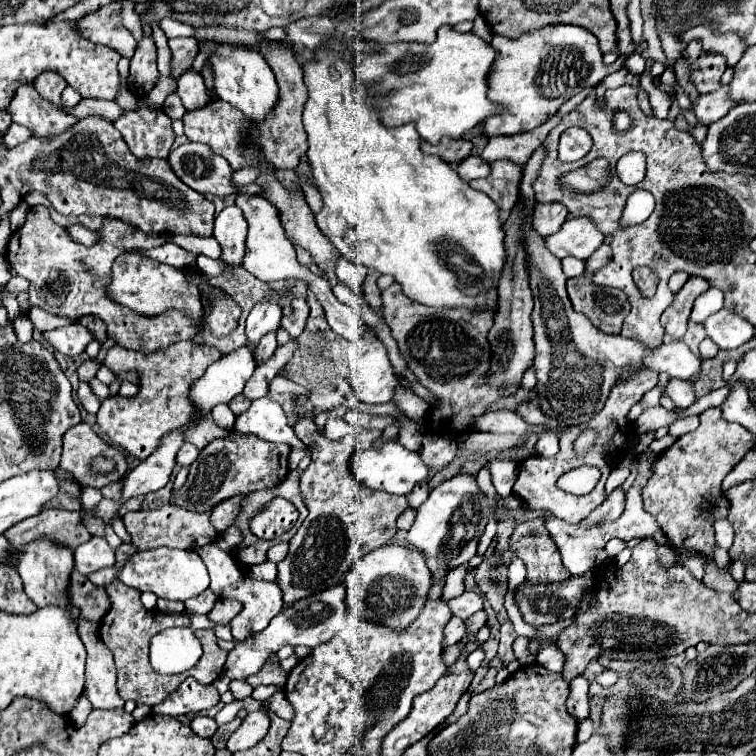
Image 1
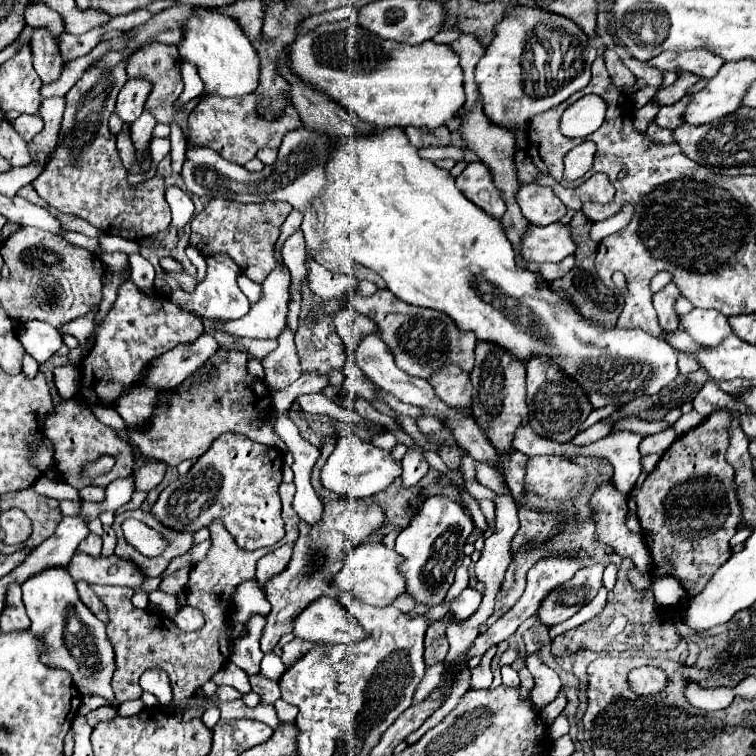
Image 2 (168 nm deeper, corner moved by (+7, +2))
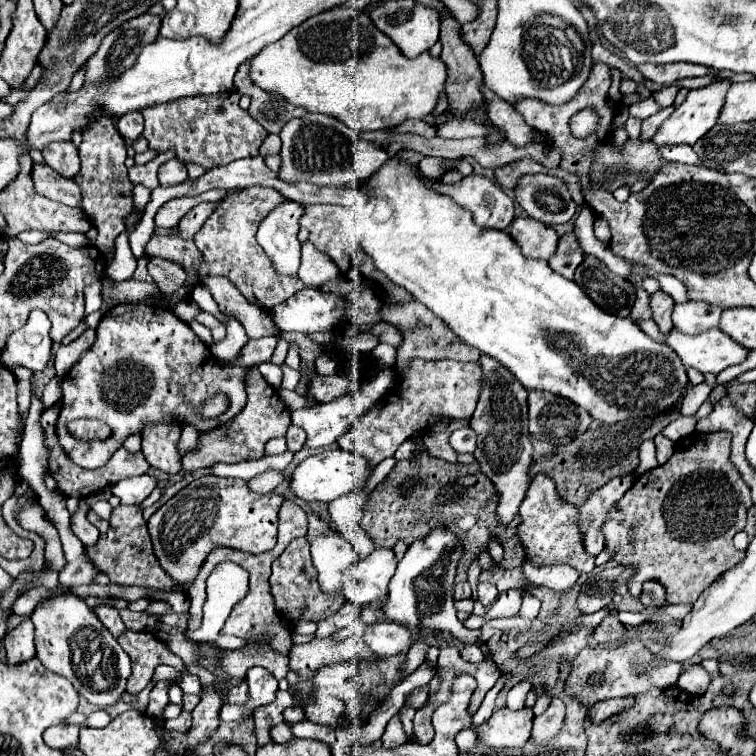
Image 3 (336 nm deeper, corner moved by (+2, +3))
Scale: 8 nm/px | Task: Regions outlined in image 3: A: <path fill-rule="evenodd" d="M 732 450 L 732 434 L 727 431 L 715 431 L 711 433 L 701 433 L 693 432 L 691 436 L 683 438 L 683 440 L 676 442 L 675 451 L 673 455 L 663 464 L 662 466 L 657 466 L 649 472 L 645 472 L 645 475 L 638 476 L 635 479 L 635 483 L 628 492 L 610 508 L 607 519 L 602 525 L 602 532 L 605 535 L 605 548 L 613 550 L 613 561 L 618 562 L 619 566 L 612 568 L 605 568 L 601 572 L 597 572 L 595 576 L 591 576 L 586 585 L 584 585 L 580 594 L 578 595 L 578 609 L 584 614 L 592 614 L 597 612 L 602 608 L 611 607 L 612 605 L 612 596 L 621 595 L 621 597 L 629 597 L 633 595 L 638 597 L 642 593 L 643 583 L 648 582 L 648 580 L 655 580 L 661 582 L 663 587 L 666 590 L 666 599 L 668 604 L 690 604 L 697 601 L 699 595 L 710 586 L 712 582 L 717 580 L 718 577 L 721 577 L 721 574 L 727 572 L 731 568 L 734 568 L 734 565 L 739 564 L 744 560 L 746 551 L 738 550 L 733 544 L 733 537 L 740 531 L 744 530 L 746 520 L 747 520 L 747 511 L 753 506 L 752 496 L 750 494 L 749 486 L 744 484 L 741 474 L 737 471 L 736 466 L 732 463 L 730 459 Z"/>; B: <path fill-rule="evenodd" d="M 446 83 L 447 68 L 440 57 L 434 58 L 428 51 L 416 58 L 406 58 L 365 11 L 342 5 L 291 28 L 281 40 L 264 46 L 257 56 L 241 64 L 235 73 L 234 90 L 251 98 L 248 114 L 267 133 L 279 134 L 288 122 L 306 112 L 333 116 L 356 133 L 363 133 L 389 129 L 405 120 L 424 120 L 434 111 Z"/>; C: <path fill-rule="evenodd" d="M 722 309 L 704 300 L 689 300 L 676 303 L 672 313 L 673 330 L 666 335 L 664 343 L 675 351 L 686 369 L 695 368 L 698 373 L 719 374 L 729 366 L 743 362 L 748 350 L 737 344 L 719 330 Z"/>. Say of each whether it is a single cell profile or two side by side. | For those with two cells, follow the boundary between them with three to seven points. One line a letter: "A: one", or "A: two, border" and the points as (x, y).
A: two, border (619, 565), (631, 565), (636, 570), (628, 585), (631, 594)
B: two, border (250, 60), (247, 74), (251, 82), (268, 93), (280, 95), (306, 111)
C: two, border (673, 327), (689, 334), (696, 334), (710, 327), (718, 327)

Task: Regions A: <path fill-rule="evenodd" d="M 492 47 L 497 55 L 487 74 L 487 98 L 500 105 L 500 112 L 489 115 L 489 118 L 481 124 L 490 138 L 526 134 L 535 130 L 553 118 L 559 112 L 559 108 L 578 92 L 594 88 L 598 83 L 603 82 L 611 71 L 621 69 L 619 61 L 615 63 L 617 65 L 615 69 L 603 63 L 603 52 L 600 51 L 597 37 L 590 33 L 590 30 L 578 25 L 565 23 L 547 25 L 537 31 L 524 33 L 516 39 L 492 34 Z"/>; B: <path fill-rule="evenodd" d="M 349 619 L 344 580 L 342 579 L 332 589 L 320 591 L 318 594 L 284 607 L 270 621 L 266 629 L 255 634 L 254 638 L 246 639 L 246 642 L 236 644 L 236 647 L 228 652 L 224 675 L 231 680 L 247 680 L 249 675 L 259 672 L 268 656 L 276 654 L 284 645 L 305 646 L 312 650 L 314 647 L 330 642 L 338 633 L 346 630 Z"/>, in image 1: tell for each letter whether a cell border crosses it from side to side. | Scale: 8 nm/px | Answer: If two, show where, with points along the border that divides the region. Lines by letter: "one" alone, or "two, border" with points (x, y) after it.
A: one
B: one

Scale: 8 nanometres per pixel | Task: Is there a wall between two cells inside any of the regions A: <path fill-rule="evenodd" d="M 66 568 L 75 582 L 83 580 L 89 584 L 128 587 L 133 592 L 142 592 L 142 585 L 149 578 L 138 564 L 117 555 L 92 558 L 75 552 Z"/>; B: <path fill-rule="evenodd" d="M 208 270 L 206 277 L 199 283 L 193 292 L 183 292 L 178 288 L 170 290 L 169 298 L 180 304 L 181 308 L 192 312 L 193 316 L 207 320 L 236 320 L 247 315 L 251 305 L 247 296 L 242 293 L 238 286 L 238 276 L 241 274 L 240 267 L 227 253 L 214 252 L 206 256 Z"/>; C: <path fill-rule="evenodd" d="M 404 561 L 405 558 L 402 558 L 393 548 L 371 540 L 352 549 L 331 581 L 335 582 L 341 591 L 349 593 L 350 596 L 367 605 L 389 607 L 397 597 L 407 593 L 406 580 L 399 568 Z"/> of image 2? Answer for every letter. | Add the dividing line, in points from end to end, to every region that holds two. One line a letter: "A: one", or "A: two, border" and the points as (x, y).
A: one
B: one
C: one

